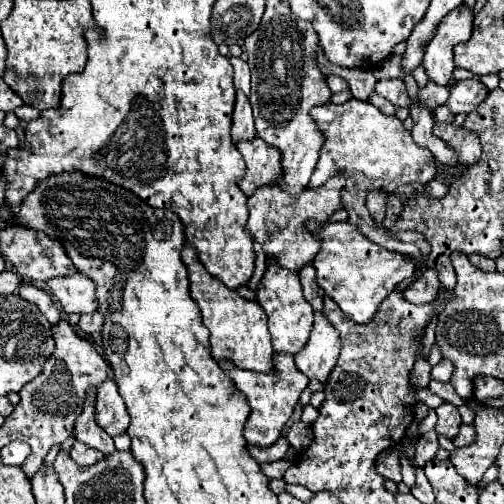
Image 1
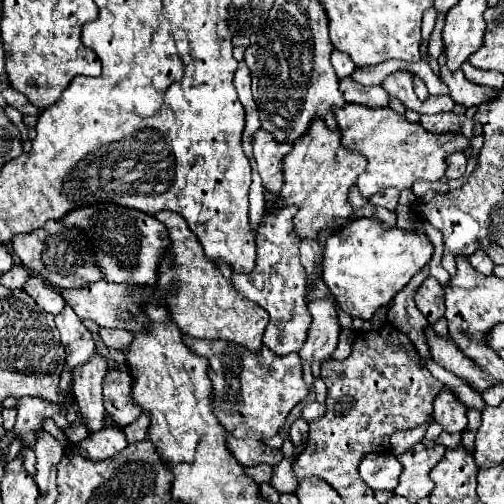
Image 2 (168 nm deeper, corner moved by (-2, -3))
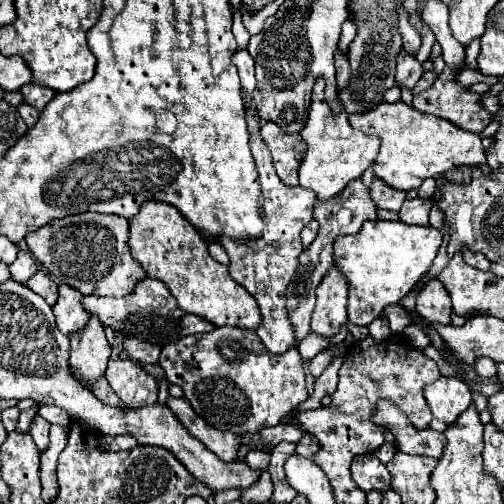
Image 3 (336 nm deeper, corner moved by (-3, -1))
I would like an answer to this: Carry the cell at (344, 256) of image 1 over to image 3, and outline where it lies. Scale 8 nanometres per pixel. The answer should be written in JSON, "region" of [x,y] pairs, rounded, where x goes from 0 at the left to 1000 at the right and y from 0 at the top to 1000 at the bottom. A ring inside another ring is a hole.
{"region":[[[726,438],[706,466],[667,470],[663,478],[663,530],[683,546],[690,562],[690,633],[702,645],[734,645],[766,605],[790,601],[813,573],[829,562],[829,554],[853,534],[869,494],[877,482],[877,462],[861,450],[806,446],[798,438]]]}

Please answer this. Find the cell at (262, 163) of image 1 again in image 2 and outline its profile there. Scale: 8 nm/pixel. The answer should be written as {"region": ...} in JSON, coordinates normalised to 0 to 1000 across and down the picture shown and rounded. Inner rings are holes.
{"region":[[[514,256],[502,280],[502,304],[510,319],[510,339],[522,355],[522,371],[530,379],[558,379],[562,347],[558,347],[558,315],[581,296],[581,284],[550,284],[534,260]]]}

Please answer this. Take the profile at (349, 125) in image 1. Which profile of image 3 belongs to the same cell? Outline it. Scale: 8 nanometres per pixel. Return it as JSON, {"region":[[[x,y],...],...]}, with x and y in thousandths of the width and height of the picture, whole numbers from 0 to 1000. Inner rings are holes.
{"region":[[[798,200],[758,204],[722,224],[698,224],[694,248],[702,256],[722,252],[726,264],[754,272],[758,284],[754,284],[750,319],[742,323],[742,351],[758,355],[774,371],[786,375],[798,371],[798,379],[829,375],[841,355],[849,351],[865,355],[889,335],[917,331],[917,327],[972,339],[972,331],[964,327],[964,300],[956,292],[952,268],[929,264],[917,252],[885,236],[873,236],[865,228],[829,224],[821,212],[810,212]]]}

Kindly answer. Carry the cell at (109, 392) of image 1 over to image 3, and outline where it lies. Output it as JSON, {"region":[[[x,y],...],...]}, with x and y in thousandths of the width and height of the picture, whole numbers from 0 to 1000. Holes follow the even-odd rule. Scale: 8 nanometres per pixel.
{"region":[[[218,712],[210,752],[222,776],[250,808],[286,808],[310,800],[313,760],[262,712]]]}

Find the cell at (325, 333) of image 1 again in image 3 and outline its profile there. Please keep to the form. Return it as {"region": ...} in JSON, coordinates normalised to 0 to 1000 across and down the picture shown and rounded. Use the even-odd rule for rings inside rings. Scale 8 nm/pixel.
{"region":[[[667,534],[647,542],[643,558],[627,573],[627,609],[615,637],[615,657],[659,673],[690,637],[687,625],[687,558]]]}

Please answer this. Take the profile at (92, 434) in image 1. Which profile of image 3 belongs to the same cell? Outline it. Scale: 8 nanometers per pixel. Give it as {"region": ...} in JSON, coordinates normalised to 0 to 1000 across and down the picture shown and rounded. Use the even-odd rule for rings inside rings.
{"region":[[[183,625],[155,669],[139,669],[139,728],[167,764],[187,764],[206,748],[218,712],[218,685],[206,669],[206,645]]]}

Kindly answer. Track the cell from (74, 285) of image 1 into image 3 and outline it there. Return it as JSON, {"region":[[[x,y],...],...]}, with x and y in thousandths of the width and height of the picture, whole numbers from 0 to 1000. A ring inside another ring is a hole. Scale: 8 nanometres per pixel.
{"region":[[[290,550],[286,558],[274,558],[266,577],[242,589],[198,589],[198,585],[167,585],[163,589],[163,609],[179,621],[190,625],[202,645],[222,649],[226,657],[238,657],[250,669],[270,669],[270,673],[286,673],[294,681],[306,685],[333,685],[337,677],[353,677],[369,665],[385,665],[385,661],[409,661],[417,653],[425,653],[413,637],[401,637],[377,621],[361,621],[361,613],[353,613],[345,589],[337,589],[337,577],[329,573],[329,565],[321,565],[321,558]]]}

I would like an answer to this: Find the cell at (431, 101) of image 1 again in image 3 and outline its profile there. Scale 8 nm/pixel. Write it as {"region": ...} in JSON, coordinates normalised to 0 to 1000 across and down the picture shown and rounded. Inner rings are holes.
{"region":[[[790,105],[786,113],[786,169],[817,177],[837,153],[837,129],[825,113],[806,113],[806,105]]]}

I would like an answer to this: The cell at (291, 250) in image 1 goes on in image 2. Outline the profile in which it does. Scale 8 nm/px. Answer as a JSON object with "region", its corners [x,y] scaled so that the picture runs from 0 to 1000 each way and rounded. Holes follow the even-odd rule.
{"region":[[[621,236],[621,252],[589,276],[581,300],[562,315],[565,363],[558,375],[558,407],[593,411],[581,438],[585,462],[597,474],[625,474],[637,454],[665,454],[692,438],[696,407],[688,399],[688,383],[724,331],[724,308],[712,300],[692,300],[692,292],[677,292],[677,260],[653,256],[641,236]]]}

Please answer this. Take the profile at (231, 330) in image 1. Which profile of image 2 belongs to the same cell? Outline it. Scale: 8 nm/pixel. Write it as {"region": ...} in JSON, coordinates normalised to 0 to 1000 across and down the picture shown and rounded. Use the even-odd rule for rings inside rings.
{"region":[[[315,419],[308,431],[331,450],[339,474],[339,494],[327,522],[319,522],[319,554],[312,554],[312,562],[319,577],[331,581],[323,593],[351,649],[391,673],[450,673],[498,696],[514,696],[522,657],[534,641],[530,617],[478,589],[462,562],[438,546],[435,530],[407,514],[395,474],[375,458],[355,423]]]}

